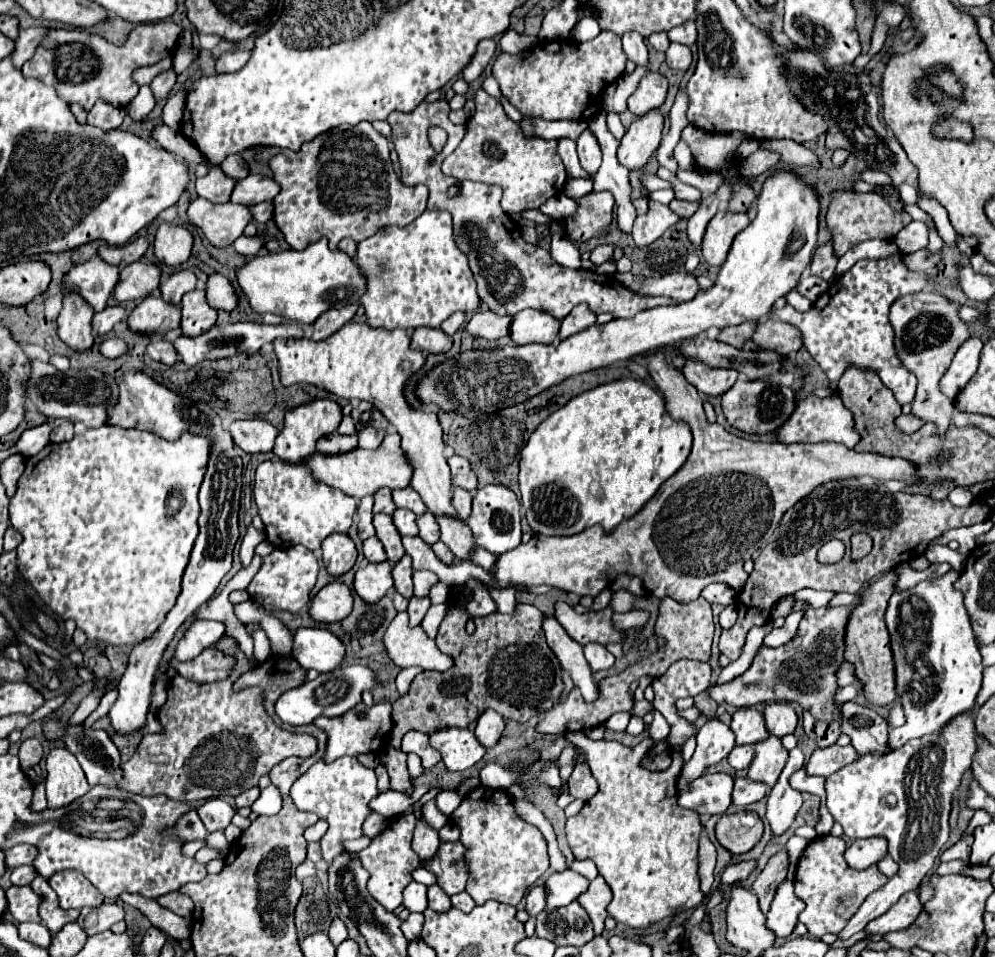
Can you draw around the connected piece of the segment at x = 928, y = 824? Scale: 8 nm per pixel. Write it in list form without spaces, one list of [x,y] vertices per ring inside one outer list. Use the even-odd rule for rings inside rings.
[[[965,713],[955,717],[941,735],[927,735],[921,739],[911,739],[903,749],[895,749],[887,755],[863,755],[851,765],[839,769],[831,777],[827,777],[827,809],[833,815],[833,819],[843,827],[845,837],[849,839],[867,839],[867,837],[885,837],[889,841],[889,855],[899,863],[899,871],[895,877],[891,877],[881,889],[873,891],[859,911],[847,921],[845,929],[839,933],[839,939],[849,939],[851,935],[859,933],[871,919],[883,915],[897,899],[921,885],[921,881],[931,873],[937,855],[941,853],[943,845],[949,839],[949,813],[951,813],[951,799],[955,789],[961,783],[961,777],[965,769],[971,767],[971,757],[977,749],[975,745],[977,733],[975,733],[975,715]]]

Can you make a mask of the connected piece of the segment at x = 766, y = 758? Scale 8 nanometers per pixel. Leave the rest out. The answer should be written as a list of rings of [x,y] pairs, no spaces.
[[[769,735],[769,739],[755,745],[755,759],[747,769],[747,779],[773,787],[781,769],[785,767],[785,761],[787,761],[787,751],[783,749],[779,737]]]

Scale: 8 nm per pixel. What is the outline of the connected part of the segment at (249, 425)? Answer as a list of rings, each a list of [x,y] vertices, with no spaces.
[[[243,419],[231,423],[231,435],[245,453],[265,453],[273,449],[279,429],[263,419]]]

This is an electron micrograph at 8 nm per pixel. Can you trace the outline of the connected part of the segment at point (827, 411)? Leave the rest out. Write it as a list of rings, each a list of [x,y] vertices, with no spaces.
[[[835,394],[833,397],[819,398],[814,395],[803,399],[793,415],[785,421],[785,425],[779,429],[779,441],[781,443],[821,443],[821,441],[835,441],[845,447],[855,447],[859,443],[859,433],[855,431],[855,421],[851,411],[843,405],[841,397]]]

